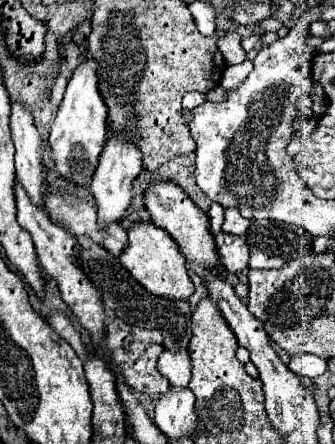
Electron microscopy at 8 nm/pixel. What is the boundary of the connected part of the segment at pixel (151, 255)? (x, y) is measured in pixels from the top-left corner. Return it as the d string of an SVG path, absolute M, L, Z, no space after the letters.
M135 221L127 229L127 247L121 251L119 261L153 295L169 299L189 299L189 295L193 293L193 283L185 267L187 259L179 251L175 239L153 221Z

